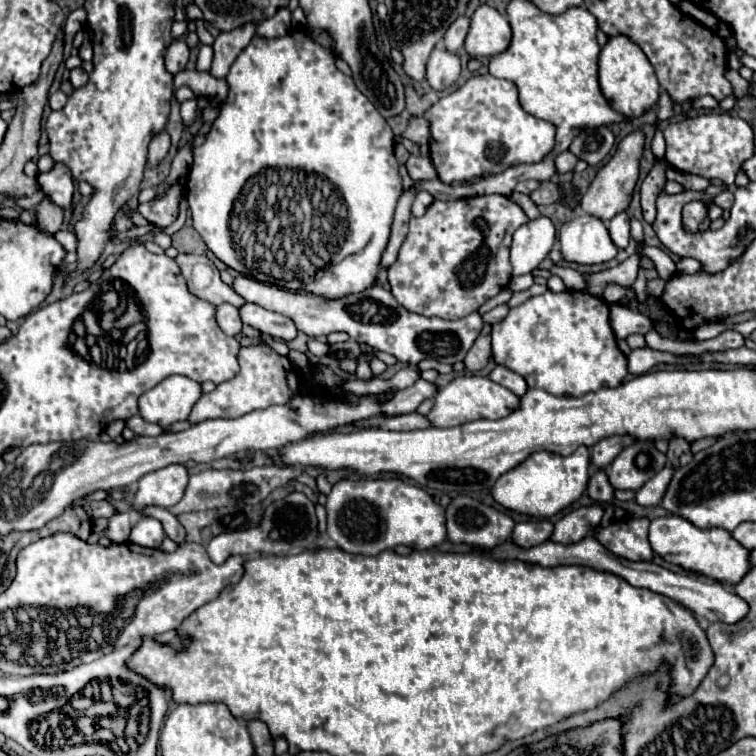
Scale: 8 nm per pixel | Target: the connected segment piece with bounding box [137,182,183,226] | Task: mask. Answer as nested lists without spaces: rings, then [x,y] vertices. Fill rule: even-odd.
[[[177,182],[167,196],[163,198],[155,198],[147,204],[139,204],[137,211],[141,212],[141,216],[157,226],[169,226],[171,222],[177,220],[179,214],[179,198],[183,194],[183,186]]]

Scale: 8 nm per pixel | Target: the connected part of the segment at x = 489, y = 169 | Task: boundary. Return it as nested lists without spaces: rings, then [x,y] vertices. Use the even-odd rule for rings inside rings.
[[[491,74],[469,78],[459,90],[429,108],[425,118],[431,122],[431,160],[445,184],[499,174],[517,164],[541,162],[555,146],[555,126],[527,114],[517,100],[515,84]]]

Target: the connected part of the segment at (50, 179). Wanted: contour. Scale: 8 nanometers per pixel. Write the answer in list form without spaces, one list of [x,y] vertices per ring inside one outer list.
[[[55,164],[51,172],[39,174],[37,176],[41,190],[47,192],[47,196],[61,208],[69,208],[71,206],[71,198],[75,192],[75,182],[71,176],[71,170],[63,164]]]

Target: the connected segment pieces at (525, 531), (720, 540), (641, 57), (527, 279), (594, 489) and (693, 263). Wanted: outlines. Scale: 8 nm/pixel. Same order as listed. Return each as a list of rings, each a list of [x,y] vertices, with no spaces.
[[[535,520],[535,522],[521,522],[513,530],[513,542],[523,548],[531,548],[543,544],[551,538],[553,522],[551,520]]]
[[[661,516],[655,518],[649,526],[649,542],[655,554],[665,558],[671,564],[677,564],[689,572],[701,574],[715,582],[727,582],[727,584],[739,584],[743,576],[751,570],[749,562],[749,550],[743,548],[729,530],[725,528],[695,528],[689,520],[683,520],[681,516]]]
[[[611,36],[599,54],[599,84],[603,96],[609,104],[625,114],[627,118],[637,118],[657,104],[659,98],[659,82],[655,70],[643,50],[629,36]]]
[[[525,274],[525,276],[512,277],[508,287],[512,292],[521,292],[521,290],[527,290],[531,284],[534,284],[533,274]]]
[[[597,468],[591,472],[591,478],[589,478],[589,496],[597,502],[609,502],[613,498],[613,488],[607,480],[607,474],[605,470]]]
[[[681,258],[676,263],[676,268],[679,273],[693,274],[701,271],[701,264],[694,258]]]

